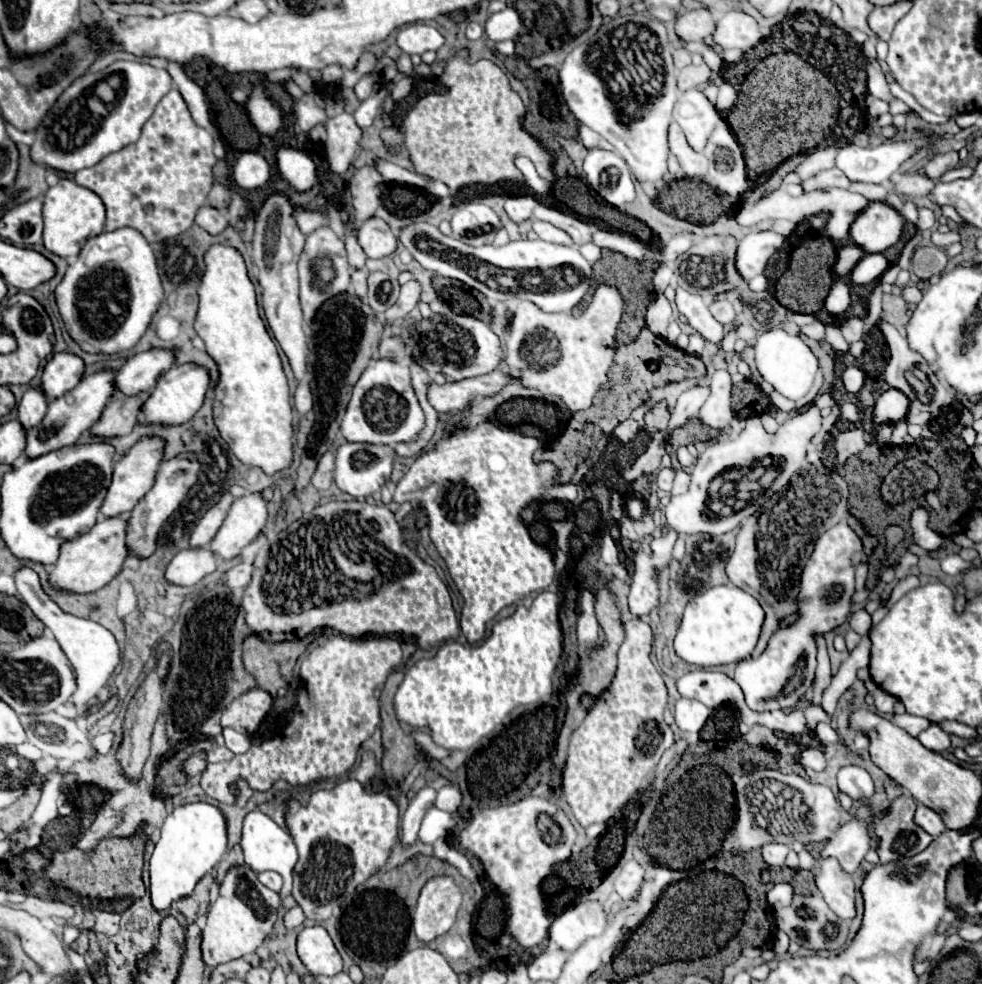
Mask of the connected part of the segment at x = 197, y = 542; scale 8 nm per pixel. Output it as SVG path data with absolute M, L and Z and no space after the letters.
M227 490L227 492L223 492L221 500L219 500L213 508L209 508L209 510L205 512L205 516L199 520L199 524L195 526L195 530L193 530L193 534L191 534L191 546L193 546L193 548L207 548L207 546L209 546L209 542L213 540L213 536L215 536L217 530L221 528L225 516L227 516L227 512L229 512L231 502L233 502L233 496L231 496L229 490Z

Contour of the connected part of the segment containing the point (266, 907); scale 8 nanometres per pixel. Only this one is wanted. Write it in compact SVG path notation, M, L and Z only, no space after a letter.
M247 864L231 866L219 884L219 896L215 898L215 902L209 906L207 912L207 924L203 928L203 940L201 940L203 962L209 968L215 968L223 962L255 952L273 930L277 910L279 910L277 892L265 888L257 880L257 874Z

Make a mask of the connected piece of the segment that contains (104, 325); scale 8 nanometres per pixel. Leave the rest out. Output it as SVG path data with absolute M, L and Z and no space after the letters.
M133 228L89 238L55 288L55 300L69 336L83 352L117 354L131 350L163 302L157 260L149 242Z

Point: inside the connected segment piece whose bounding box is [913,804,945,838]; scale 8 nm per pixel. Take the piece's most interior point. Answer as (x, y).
(925, 818)

